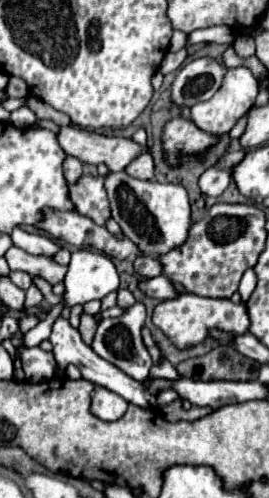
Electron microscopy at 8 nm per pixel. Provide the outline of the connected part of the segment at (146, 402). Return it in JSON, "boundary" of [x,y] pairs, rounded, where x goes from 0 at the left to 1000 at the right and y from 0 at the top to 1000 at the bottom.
{"boundary":[[[216,637],[216,641],[201,645],[193,669],[186,669],[186,689],[201,693],[201,705],[193,705],[193,709],[201,709],[208,741],[216,741],[208,757],[238,753],[245,733],[268,729],[268,733],[283,733],[283,737],[297,741],[297,749],[305,749],[305,757],[312,757],[320,765],[342,765],[349,773],[394,777],[394,781],[409,781],[409,785],[454,793],[476,809],[498,809],[498,813],[520,813],[520,817],[558,817],[558,813],[580,817],[580,797],[572,797],[572,789],[558,789],[550,781],[535,781],[535,773],[513,769],[513,765],[498,765],[491,757],[468,757],[468,749],[454,749],[431,733],[409,733],[409,725],[364,717],[364,713],[335,701],[335,693],[320,693],[320,689],[297,681],[290,661],[275,661],[275,657],[253,649],[253,641]]]}

